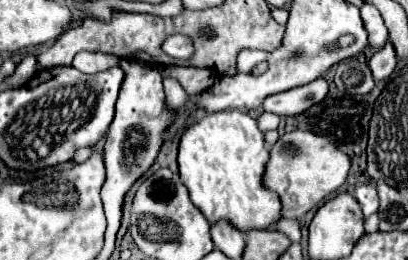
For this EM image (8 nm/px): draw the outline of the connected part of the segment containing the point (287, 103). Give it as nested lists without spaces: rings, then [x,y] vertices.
[[[317,78],[309,84],[303,84],[301,88],[265,98],[263,110],[273,112],[277,116],[297,116],[309,110],[313,104],[321,102],[327,96],[327,92],[329,92],[329,82],[325,78]]]

